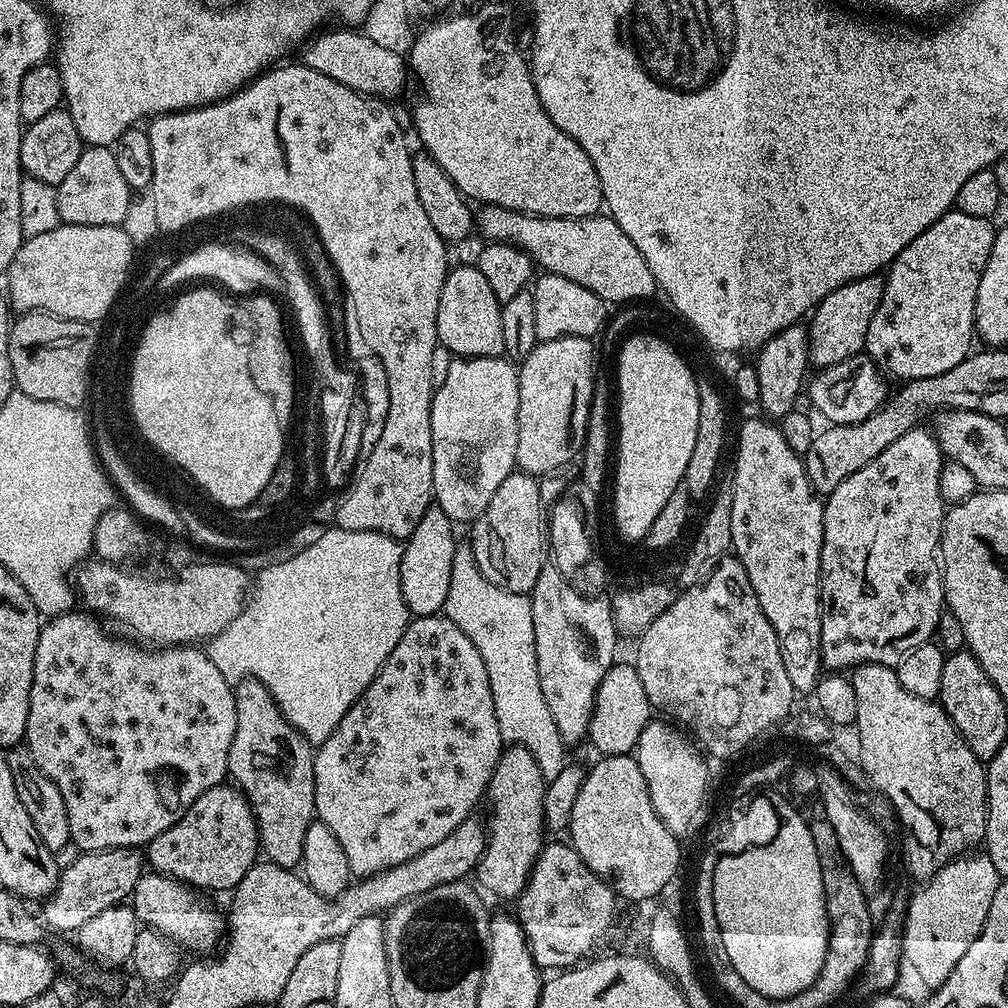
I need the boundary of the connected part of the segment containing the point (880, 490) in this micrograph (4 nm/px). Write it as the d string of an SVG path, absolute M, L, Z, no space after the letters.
M924 426L912 428L898 442L886 446L874 462L862 466L858 474L850 474L842 486L827 493L824 500L824 537L822 538L822 554L820 555L820 617L822 618L822 634L820 635L820 658L823 667L828 670L851 670L861 664L886 664L895 666L914 646L929 643L937 635L940 613L945 611L944 578L942 565L938 559L940 535L944 525L946 505L942 498L942 490L938 490L938 474L945 462L945 455L940 451L940 444L935 435Z

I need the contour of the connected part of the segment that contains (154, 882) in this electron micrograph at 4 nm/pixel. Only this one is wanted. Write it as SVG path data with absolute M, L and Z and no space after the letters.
M149 871L141 876L130 897L130 906L136 912L136 919L145 929L160 932L168 937L173 944L181 949L196 952L192 954L204 954L207 948L215 949L222 936L222 916L215 912L197 889L187 885L183 880L174 880L171 876L161 876L159 872Z

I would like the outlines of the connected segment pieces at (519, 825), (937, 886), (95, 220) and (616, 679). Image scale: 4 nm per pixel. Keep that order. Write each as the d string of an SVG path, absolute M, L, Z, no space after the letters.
M517 744L505 747L488 783L486 804L492 807L492 821L487 821L488 845L484 847L474 873L475 879L480 879L479 887L485 893L488 891L496 896L516 898L528 885L528 875L546 840L545 791L546 781L542 770L538 770L538 762L534 762L534 754Z
M965 854L957 856L937 867L935 876L923 885L920 893L913 895L908 906L908 921L904 924L904 958L910 960L911 966L919 971L920 977L930 990L935 990L950 978L950 970L958 966L962 954L970 950L970 942L978 938L984 928L986 914L990 914L990 902L998 890L1002 877L994 870L994 862L986 854Z
M85 147L84 153L74 162L70 174L55 185L58 198L58 214L66 224L85 224L86 226L120 226L126 218L127 207L134 195L126 178L118 171L118 162L114 159L111 147Z
M613 663L602 678L588 723L587 739L592 740L601 757L629 755L635 749L642 730L654 716L652 704L646 698L646 690L642 690L642 678L638 678L635 663L620 663Z

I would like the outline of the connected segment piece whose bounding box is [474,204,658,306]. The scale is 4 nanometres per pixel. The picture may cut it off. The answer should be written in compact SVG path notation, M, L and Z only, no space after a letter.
M486 204L475 213L474 224L485 236L485 241L513 244L529 256L533 265L540 267L541 264L545 273L570 278L570 282L586 286L586 290L609 305L644 302L647 296L657 295L656 279L654 274L650 274L650 266L646 266L646 258L642 258L638 246L626 238L622 226L607 214L571 220L557 216L532 216L528 212Z

